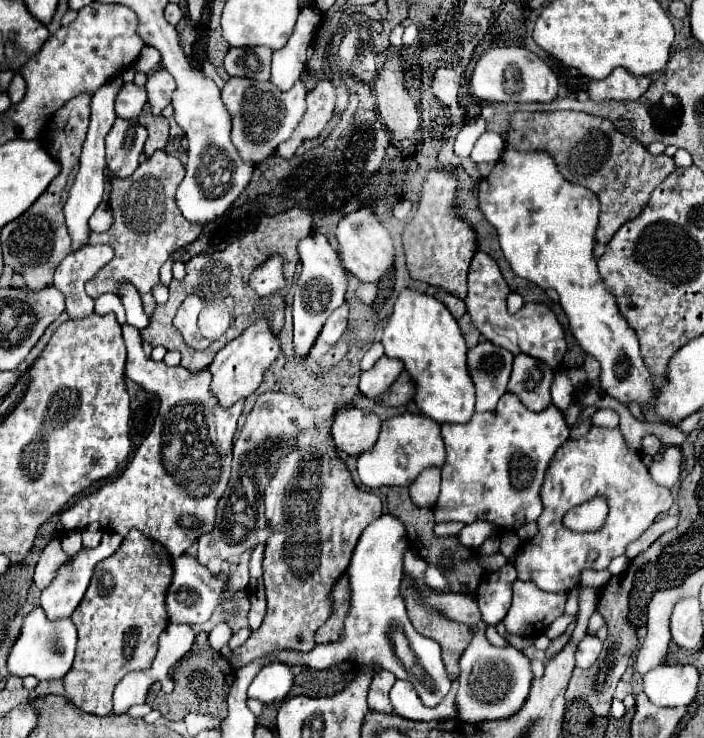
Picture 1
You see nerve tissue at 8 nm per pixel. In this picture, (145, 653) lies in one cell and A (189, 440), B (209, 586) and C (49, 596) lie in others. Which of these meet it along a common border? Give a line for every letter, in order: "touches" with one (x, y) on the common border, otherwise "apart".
A: touches (152, 540)
B: touches (166, 591)
C: touches (93, 574)

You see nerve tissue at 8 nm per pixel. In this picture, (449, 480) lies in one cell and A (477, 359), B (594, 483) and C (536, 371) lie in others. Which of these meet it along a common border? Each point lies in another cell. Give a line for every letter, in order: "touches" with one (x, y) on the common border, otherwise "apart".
A: touches (494, 407)
B: touches (543, 478)
C: touches (526, 406)

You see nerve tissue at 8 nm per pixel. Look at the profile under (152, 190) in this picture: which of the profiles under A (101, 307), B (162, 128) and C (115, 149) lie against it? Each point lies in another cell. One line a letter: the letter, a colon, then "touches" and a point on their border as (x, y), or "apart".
A: touches (104, 292)
B: touches (154, 151)
C: touches (125, 176)

